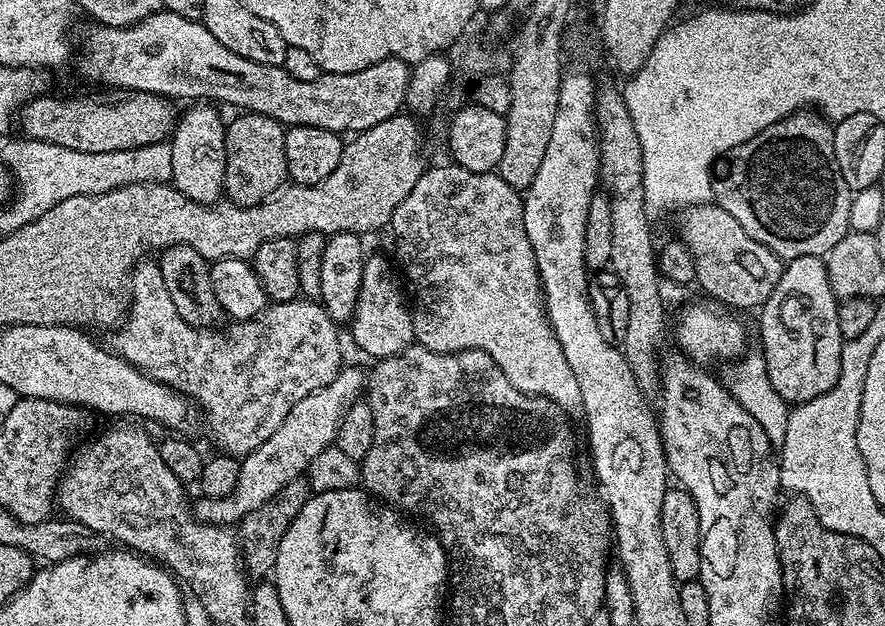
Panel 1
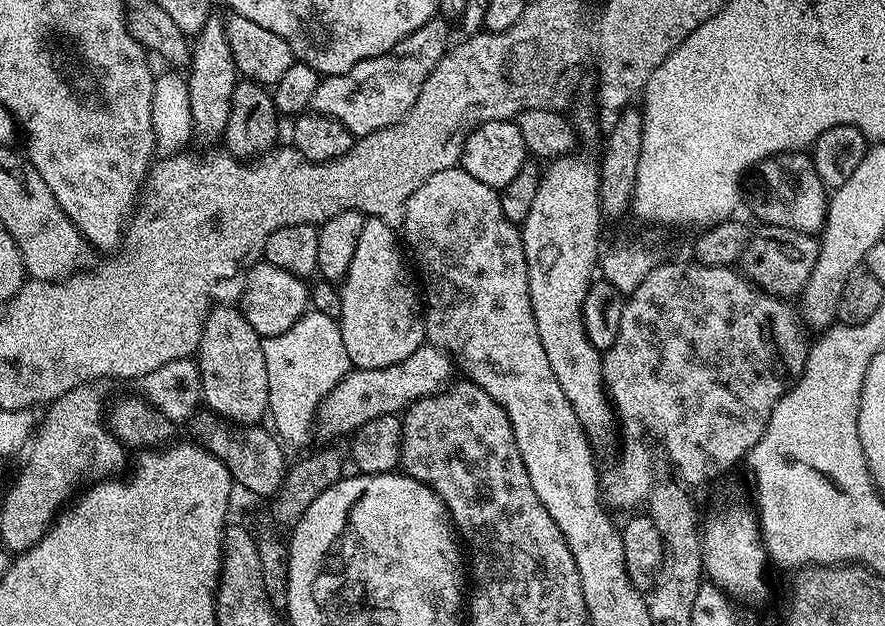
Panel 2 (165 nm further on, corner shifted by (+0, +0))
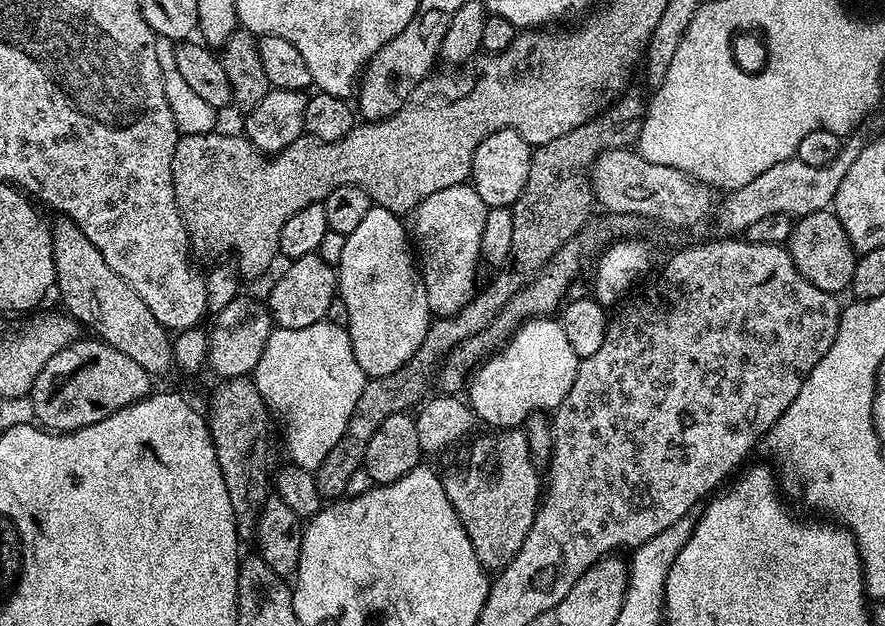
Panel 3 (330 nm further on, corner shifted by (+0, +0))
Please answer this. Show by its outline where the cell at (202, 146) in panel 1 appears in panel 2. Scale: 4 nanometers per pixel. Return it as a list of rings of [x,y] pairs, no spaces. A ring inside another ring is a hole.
[[[212,15],[194,37],[192,44],[192,63],[186,72],[190,90],[190,115],[194,118],[193,137],[201,140],[201,145],[212,146],[219,141],[226,130],[230,118],[230,102],[238,83],[238,73],[234,54],[230,54],[230,42],[226,39],[224,20],[219,15]]]

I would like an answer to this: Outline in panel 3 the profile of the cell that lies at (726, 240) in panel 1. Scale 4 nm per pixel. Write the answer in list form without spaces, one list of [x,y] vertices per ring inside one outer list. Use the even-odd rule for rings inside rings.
[[[825,210],[799,217],[792,225],[786,247],[802,278],[814,282],[818,290],[841,294],[851,289],[858,254],[853,250],[850,238],[846,238],[846,230],[842,230],[842,222],[838,222],[835,211]]]

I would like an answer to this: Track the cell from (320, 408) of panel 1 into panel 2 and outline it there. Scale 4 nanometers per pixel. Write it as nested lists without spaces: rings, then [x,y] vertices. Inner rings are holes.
[[[425,342],[410,354],[410,358],[402,358],[402,362],[394,362],[394,366],[349,370],[342,382],[338,382],[338,386],[334,386],[334,390],[330,390],[328,397],[320,403],[316,412],[315,435],[321,436],[321,441],[332,442],[356,433],[374,418],[403,413],[414,402],[443,392],[453,383],[452,368],[454,372],[454,361],[447,352]]]

